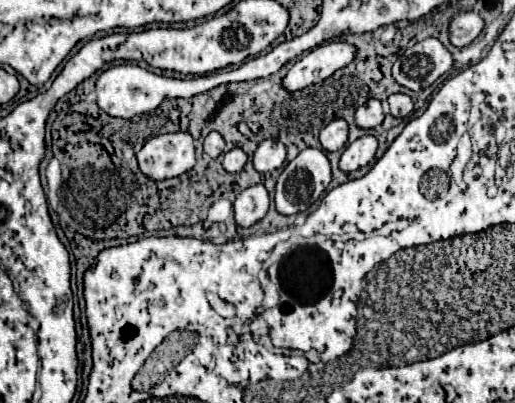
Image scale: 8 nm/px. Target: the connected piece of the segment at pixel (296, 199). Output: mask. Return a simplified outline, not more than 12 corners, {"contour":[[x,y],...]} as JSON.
{"contour":[[321,149],[301,151],[279,175],[281,215],[307,211],[331,183]]}

